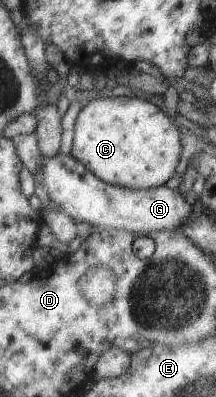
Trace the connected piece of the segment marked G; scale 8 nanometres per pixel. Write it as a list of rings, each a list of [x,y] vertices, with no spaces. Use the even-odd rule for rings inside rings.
[[[56,154],[46,159],[47,162],[44,164],[43,173],[38,175],[37,178],[45,185],[49,199],[58,203],[62,211],[66,212],[74,221],[86,222],[95,231],[103,228],[118,228],[119,230],[128,230],[129,232],[147,235],[162,230],[178,230],[194,209],[194,206],[191,206],[186,201],[185,195],[178,188],[171,189],[166,184],[157,188],[142,188],[141,190],[113,186],[99,180],[89,169],[86,169],[83,163],[80,163],[72,155]]]

